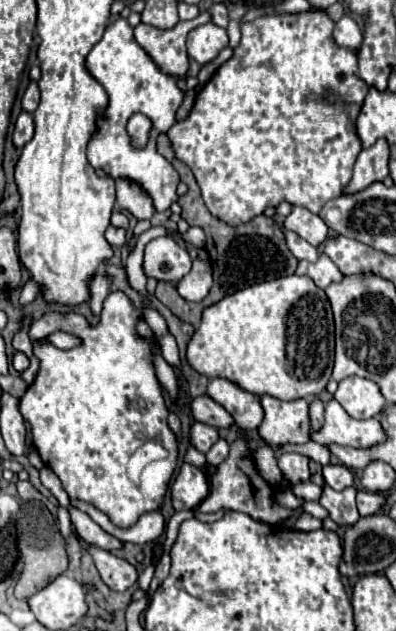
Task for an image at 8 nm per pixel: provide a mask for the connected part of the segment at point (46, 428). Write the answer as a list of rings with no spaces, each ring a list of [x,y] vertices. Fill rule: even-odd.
[[[111,291],[103,301],[99,313],[99,323],[91,325],[79,313],[45,313],[41,319],[33,321],[29,327],[29,337],[33,345],[33,355],[39,359],[39,373],[33,385],[21,397],[21,415],[31,425],[33,445],[37,447],[43,463],[55,471],[61,479],[63,489],[69,497],[87,501],[103,511],[111,523],[119,529],[129,529],[137,523],[143,513],[159,509],[165,495],[165,479],[161,485],[135,485],[127,479],[129,457],[147,441],[159,437],[165,449],[177,449],[175,433],[167,425],[169,409],[165,405],[161,383],[157,381],[153,355],[161,351],[159,339],[141,337],[137,333],[137,321],[145,319],[143,311],[133,305],[133,301],[123,291]],[[55,331],[65,331],[79,337],[81,345],[73,349],[57,349],[47,341]]]

